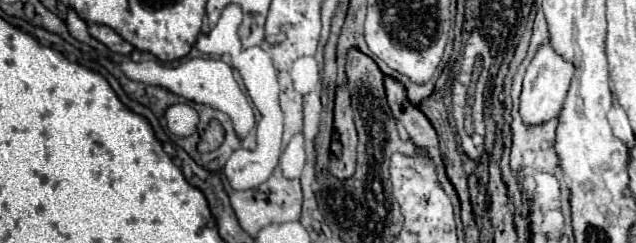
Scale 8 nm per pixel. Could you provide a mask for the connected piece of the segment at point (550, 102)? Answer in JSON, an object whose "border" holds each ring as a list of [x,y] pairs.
{"border":[[[542,45],[540,51],[536,53],[536,57],[532,59],[532,63],[526,69],[524,81],[522,81],[522,93],[520,93],[520,117],[522,123],[528,127],[534,125],[542,125],[550,119],[554,119],[562,105],[564,105],[564,97],[568,95],[568,87],[574,75],[574,65],[564,61],[560,55],[556,55],[556,51],[552,49],[552,45]]]}

